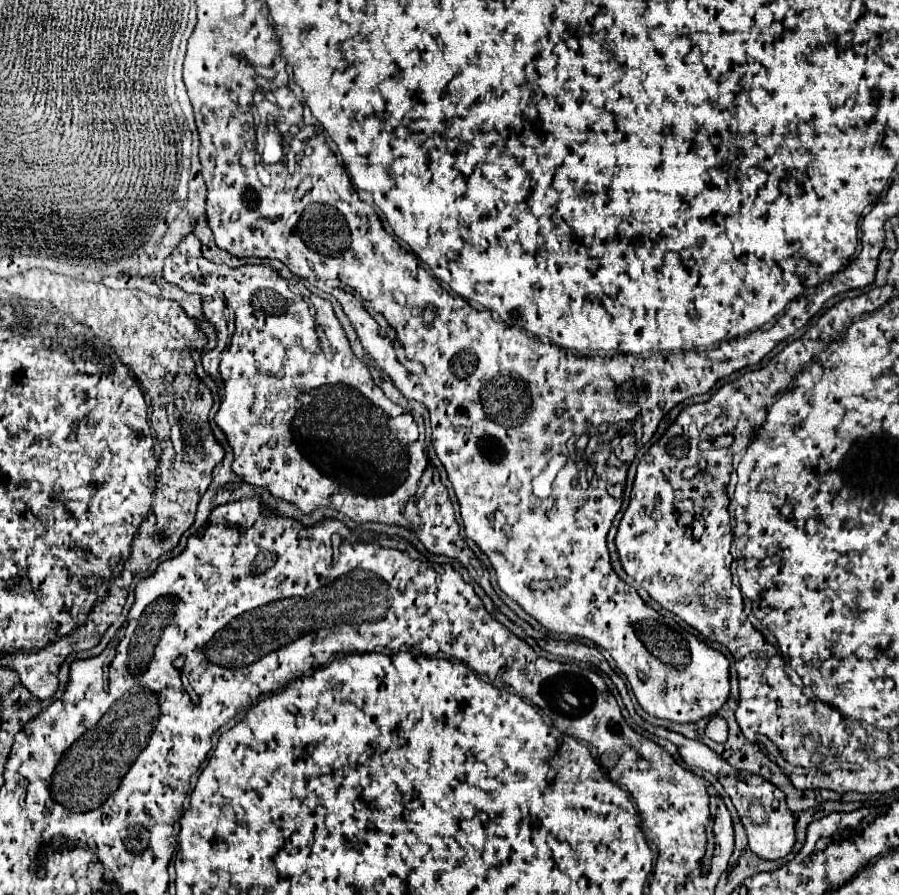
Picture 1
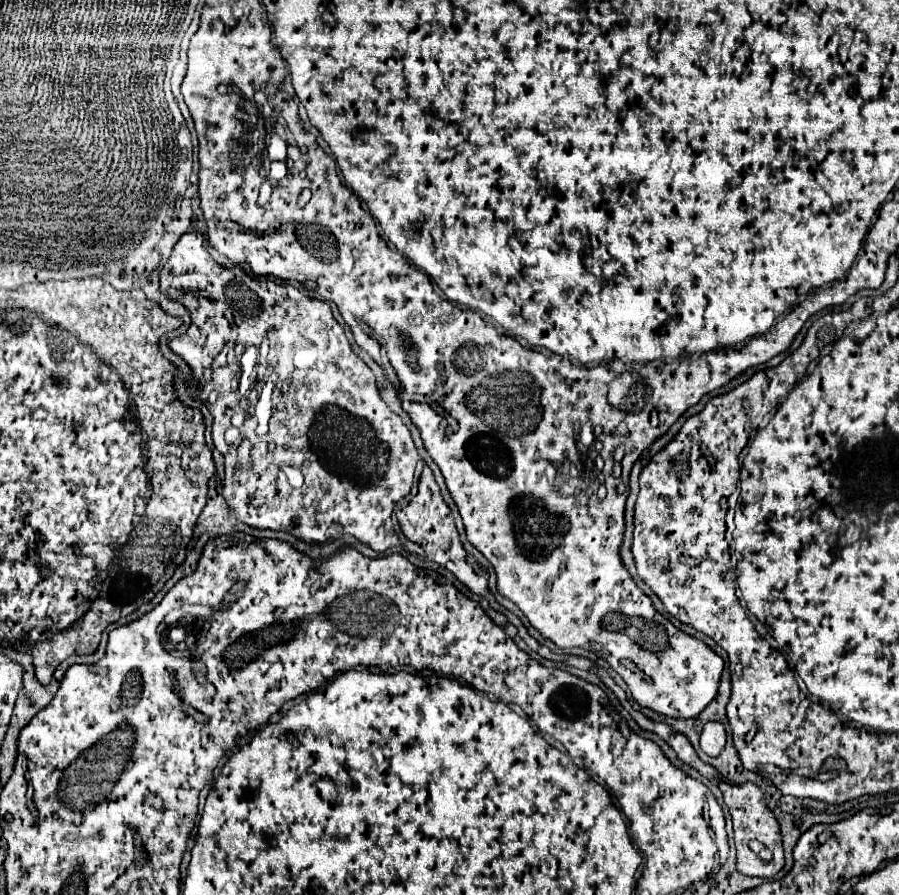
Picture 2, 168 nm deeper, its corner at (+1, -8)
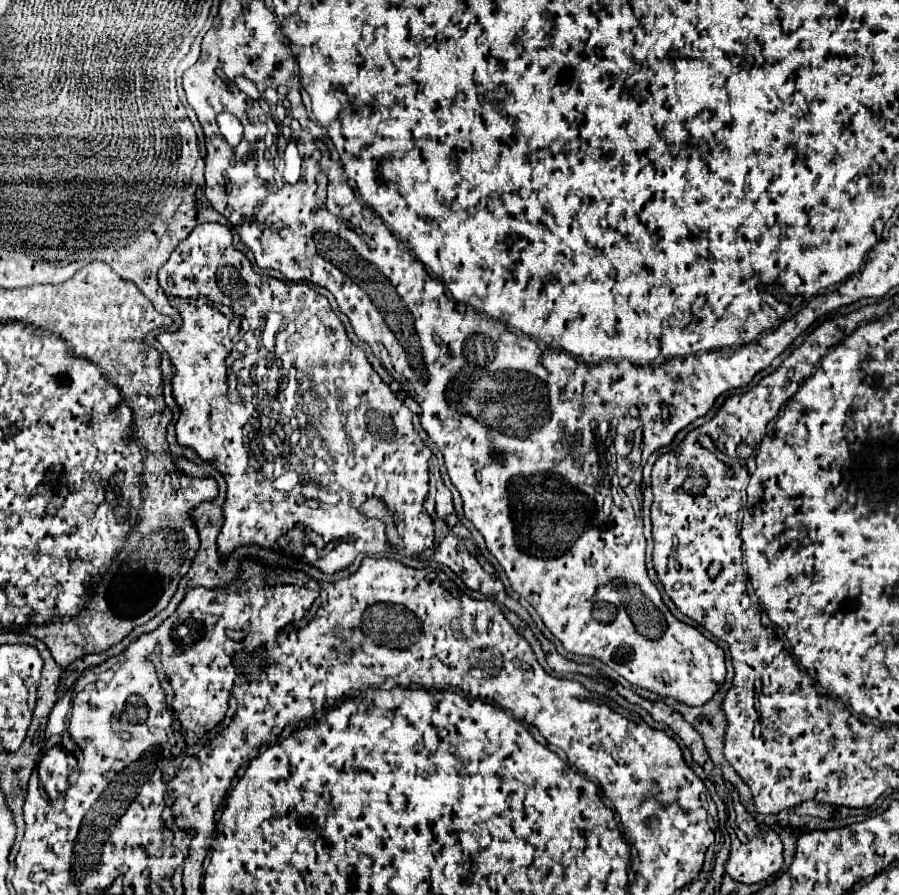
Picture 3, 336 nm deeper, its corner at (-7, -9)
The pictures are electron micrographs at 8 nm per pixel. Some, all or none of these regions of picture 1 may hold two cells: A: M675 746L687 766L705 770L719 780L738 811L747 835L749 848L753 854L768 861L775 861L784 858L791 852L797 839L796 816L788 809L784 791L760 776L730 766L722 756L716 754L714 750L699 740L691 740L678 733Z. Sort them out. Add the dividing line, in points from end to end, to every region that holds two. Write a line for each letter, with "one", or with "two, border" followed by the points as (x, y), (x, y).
A: one

